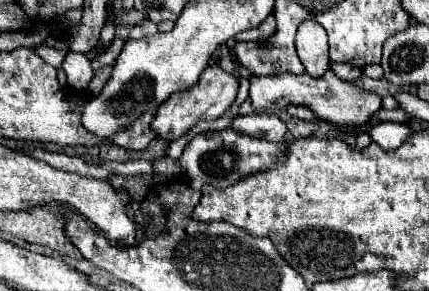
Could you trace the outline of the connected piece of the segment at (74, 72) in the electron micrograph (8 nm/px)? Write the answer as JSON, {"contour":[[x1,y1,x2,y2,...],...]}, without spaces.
{"contour":[[71,53,71,57,63,59,61,69,67,75,67,85,71,89,77,89,77,91,85,91,89,81,91,81,91,77,93,77,91,61,81,53]]}

